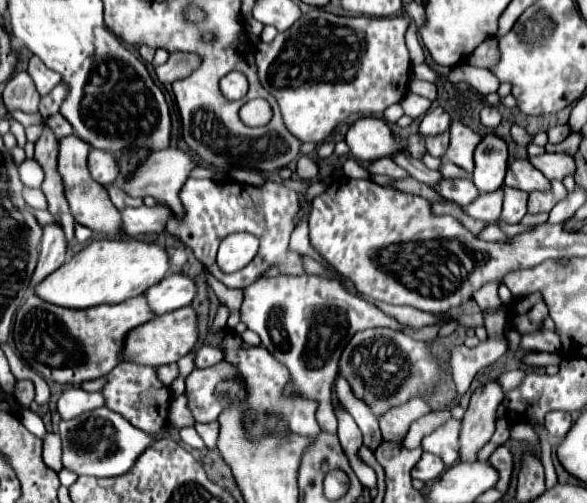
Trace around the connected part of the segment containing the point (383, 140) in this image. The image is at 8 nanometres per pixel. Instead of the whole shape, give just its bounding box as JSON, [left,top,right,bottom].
[345,117,402,161]

